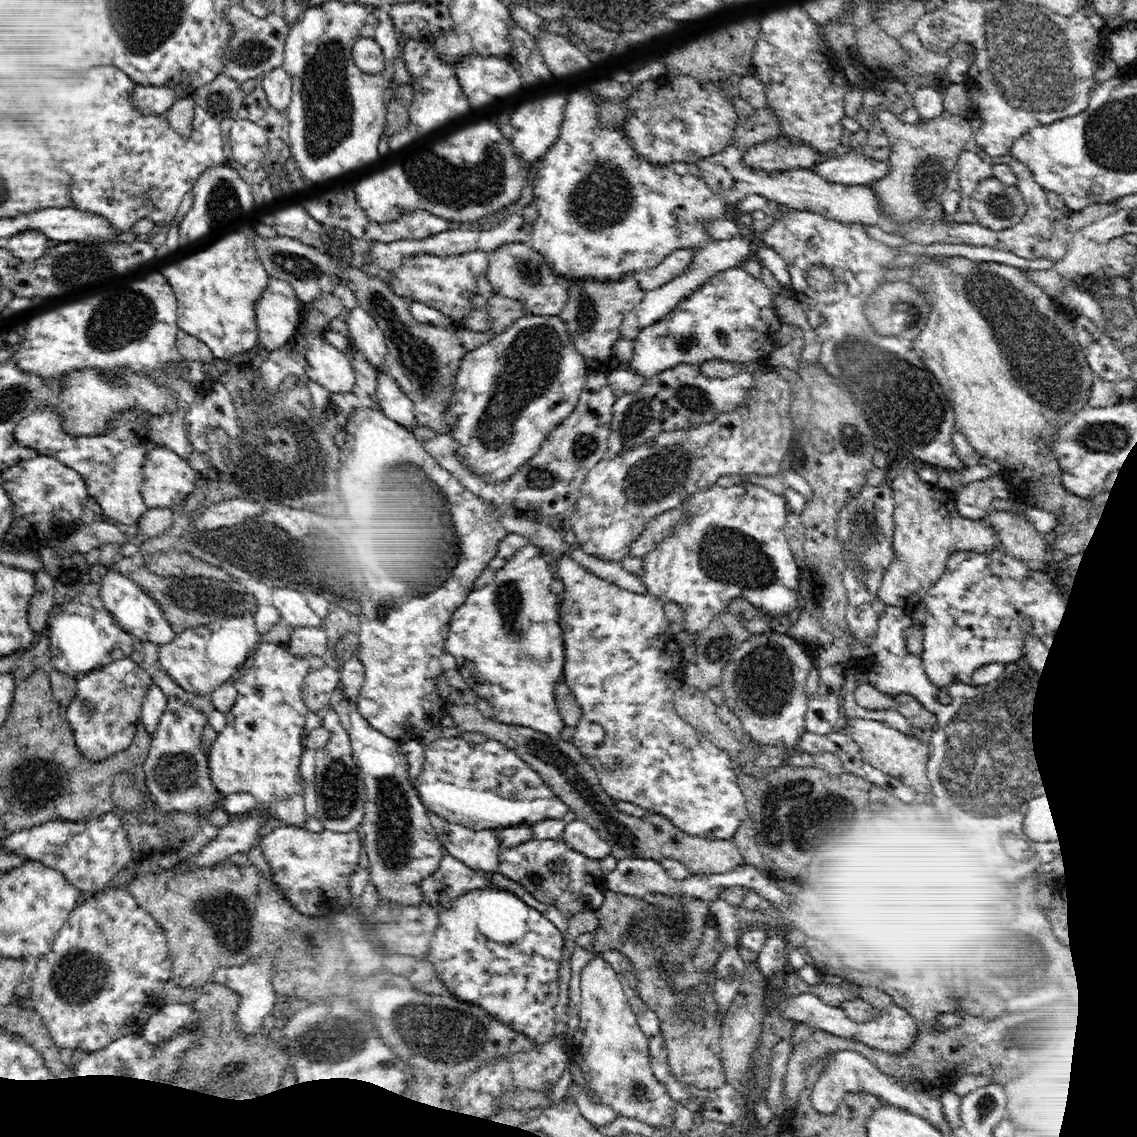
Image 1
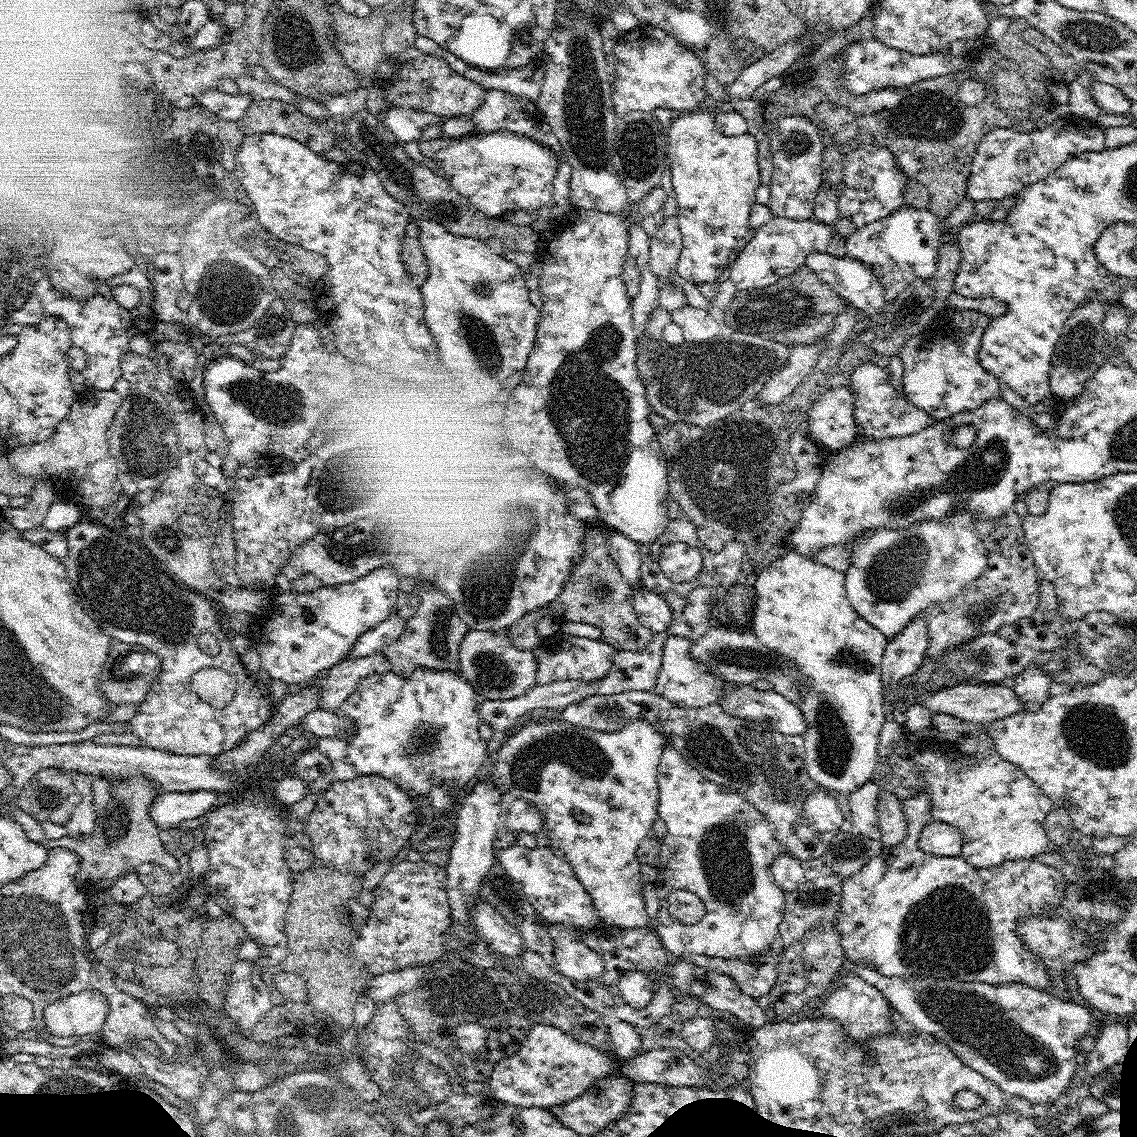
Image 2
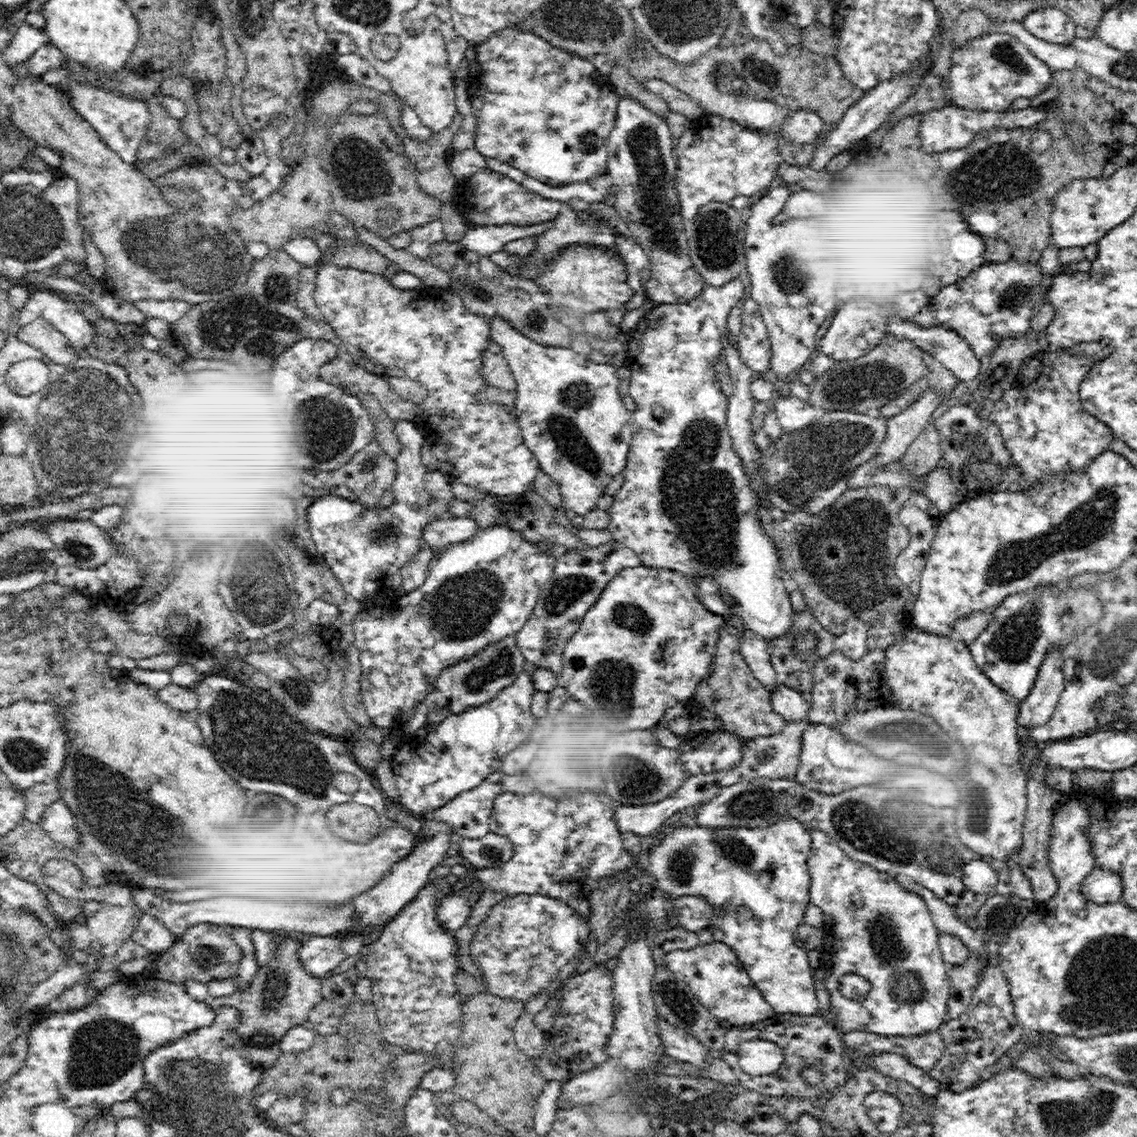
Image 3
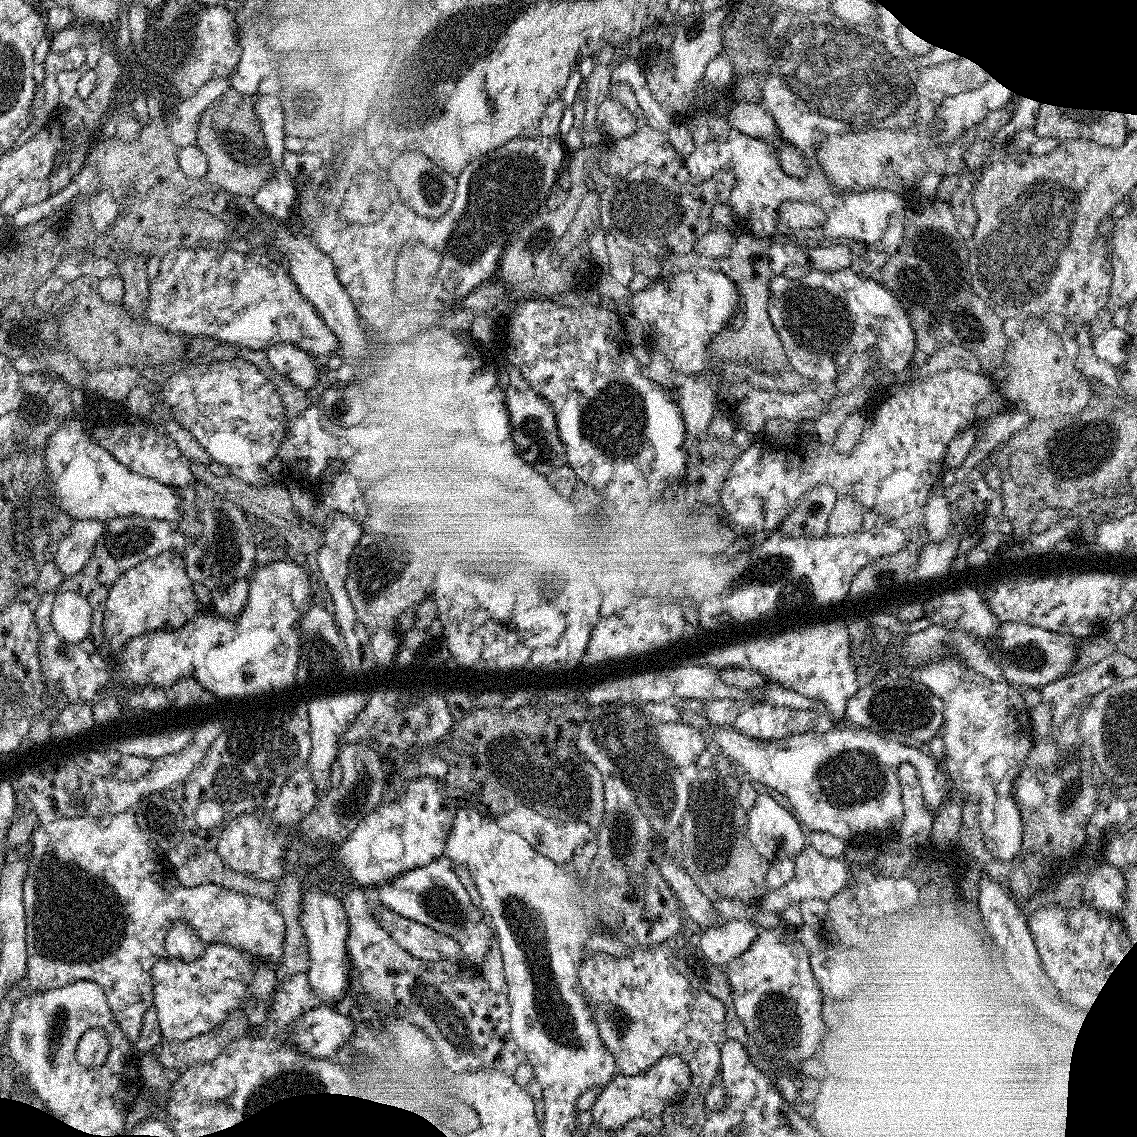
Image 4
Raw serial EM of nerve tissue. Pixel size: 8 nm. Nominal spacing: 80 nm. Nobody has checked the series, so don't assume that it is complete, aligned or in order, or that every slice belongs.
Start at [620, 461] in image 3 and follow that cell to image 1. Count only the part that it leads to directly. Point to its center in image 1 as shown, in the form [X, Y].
[503, 635]

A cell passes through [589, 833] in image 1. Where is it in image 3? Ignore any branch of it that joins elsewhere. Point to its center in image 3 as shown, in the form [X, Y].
[485, 241]

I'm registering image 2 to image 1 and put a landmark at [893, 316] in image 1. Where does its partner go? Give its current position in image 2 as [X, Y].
[140, 665]

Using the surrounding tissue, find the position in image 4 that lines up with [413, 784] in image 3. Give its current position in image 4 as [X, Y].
[440, 349]

